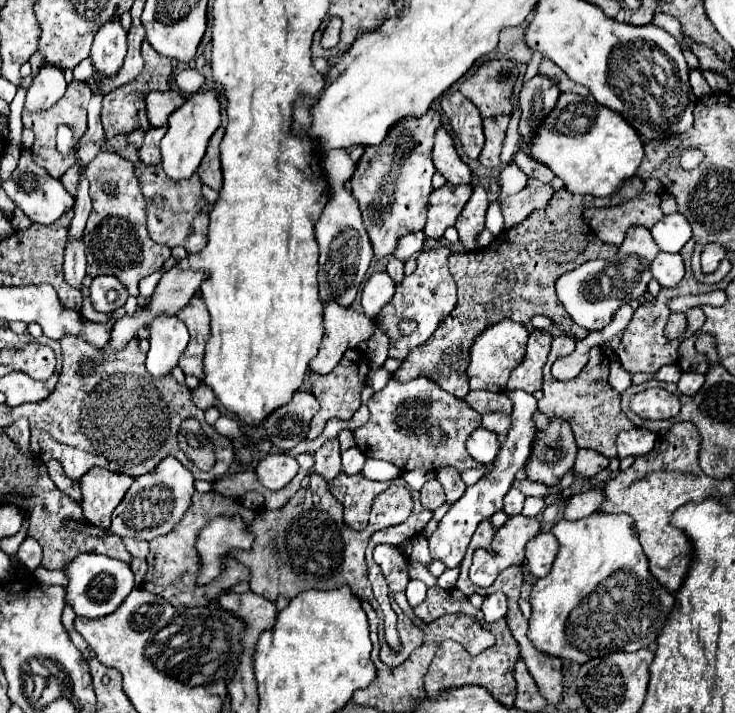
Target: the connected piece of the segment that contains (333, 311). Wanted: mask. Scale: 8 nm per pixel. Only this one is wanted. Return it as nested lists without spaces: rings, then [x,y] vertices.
[[[335,299],[325,303],[325,337],[317,357],[309,363],[309,369],[325,375],[341,361],[343,353],[359,343],[367,341],[375,329],[375,323],[353,307],[343,307]]]

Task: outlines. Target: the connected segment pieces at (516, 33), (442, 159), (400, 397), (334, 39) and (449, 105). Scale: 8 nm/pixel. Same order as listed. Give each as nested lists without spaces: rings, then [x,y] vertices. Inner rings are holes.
[[[527,21],[523,25],[511,27],[511,29],[503,29],[499,33],[499,45],[497,51],[505,57],[511,57],[517,63],[529,63],[531,59],[531,49],[525,47],[523,43],[523,31],[527,27]]]
[[[441,125],[435,133],[435,147],[433,147],[433,163],[437,171],[451,181],[453,185],[471,183],[471,169],[459,159],[453,139],[449,137],[447,129]]]
[[[395,375],[389,377],[389,383],[373,393],[367,401],[371,419],[353,431],[357,447],[371,459],[383,459],[397,465],[401,471],[413,469],[441,469],[453,465],[457,469],[479,467],[465,449],[465,441],[479,427],[479,413],[473,411],[463,399],[453,397],[441,385],[427,377],[417,377],[411,381],[399,381]],[[439,427],[445,435],[445,441],[433,445],[429,429]]]
[[[333,17],[323,33],[323,39],[321,39],[321,45],[325,49],[331,49],[331,47],[337,47],[339,45],[339,29],[341,29],[341,19],[339,17]]]
[[[451,93],[441,99],[443,113],[449,117],[453,133],[463,145],[463,151],[469,159],[479,159],[485,135],[483,135],[483,119],[479,115],[479,109],[461,93]]]

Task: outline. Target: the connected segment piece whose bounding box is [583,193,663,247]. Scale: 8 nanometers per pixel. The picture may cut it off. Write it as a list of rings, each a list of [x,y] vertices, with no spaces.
[[[641,193],[635,199],[615,205],[615,207],[589,207],[583,211],[585,223],[593,229],[593,233],[609,245],[621,245],[625,233],[631,225],[643,225],[651,229],[663,211],[659,207],[659,195]]]

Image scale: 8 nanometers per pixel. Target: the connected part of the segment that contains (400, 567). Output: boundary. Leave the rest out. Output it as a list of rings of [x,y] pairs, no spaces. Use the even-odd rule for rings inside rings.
[[[379,545],[377,547],[377,565],[381,565],[381,569],[383,569],[383,575],[389,583],[389,597],[393,599],[393,595],[397,591],[405,589],[409,583],[407,559],[405,559],[405,555],[399,553],[397,547]]]

